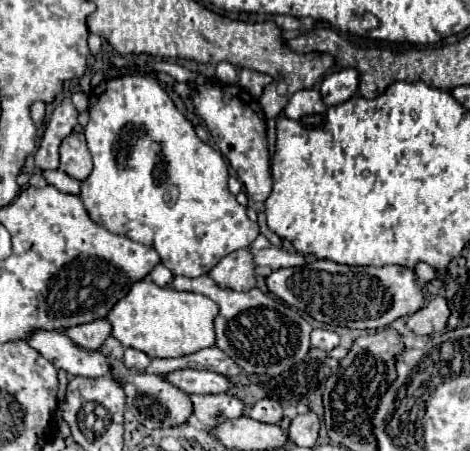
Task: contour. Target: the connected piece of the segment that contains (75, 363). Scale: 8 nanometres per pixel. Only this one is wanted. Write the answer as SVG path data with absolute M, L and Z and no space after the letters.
M32 330L26 342L48 362L56 366L56 370L64 370L72 376L106 376L110 372L110 362L104 354L96 350L86 350L76 346L64 332L60 330Z

